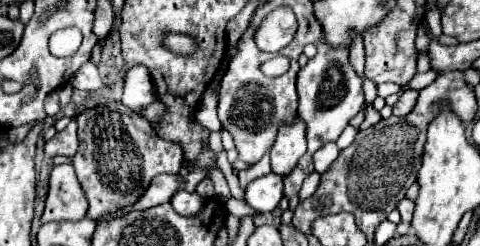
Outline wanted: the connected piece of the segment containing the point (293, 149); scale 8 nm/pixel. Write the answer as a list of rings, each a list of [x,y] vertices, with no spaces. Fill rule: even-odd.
[[[301,118],[293,122],[293,126],[281,126],[281,134],[277,134],[277,142],[271,148],[271,168],[275,174],[287,176],[305,154],[305,124]]]

